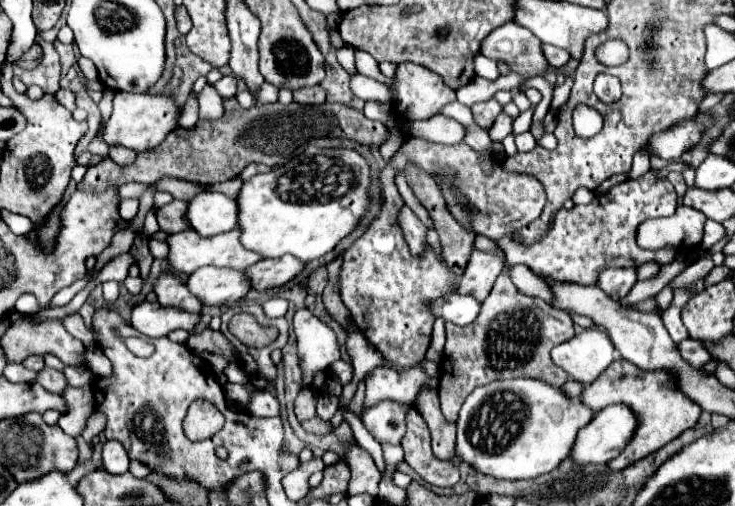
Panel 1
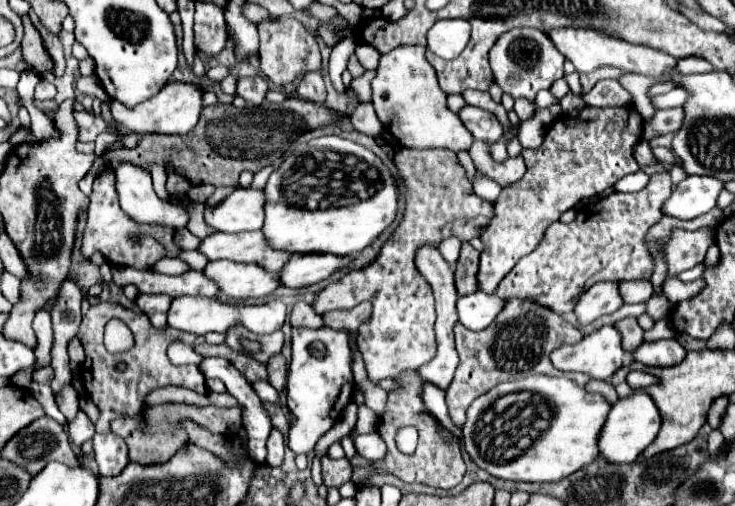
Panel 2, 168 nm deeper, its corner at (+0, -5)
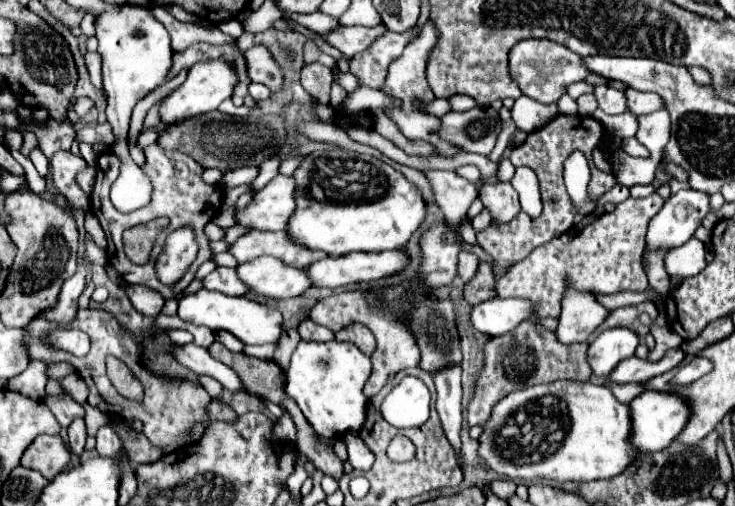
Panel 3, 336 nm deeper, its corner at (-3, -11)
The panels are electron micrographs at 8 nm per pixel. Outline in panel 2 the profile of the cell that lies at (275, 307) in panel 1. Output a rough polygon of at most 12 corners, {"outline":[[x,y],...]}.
{"outline":[[219,297],[173,299],[171,327],[197,335],[241,325],[255,335],[281,329],[285,305],[239,305]]}

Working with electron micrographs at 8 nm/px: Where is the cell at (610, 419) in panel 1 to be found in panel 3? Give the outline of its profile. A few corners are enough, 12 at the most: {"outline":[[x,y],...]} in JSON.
{"outline":[[644,391],[630,401],[630,443],[662,451],[684,429],[682,397]]}

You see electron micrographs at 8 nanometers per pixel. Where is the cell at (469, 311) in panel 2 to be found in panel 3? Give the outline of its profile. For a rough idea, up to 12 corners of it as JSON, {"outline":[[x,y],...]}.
{"outline":[[488,299],[470,311],[484,335],[504,335],[534,319],[526,299]]}

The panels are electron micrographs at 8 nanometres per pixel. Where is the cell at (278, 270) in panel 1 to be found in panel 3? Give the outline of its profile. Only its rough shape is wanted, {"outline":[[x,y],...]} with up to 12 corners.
{"outline":[[404,251],[324,257],[306,273],[314,287],[376,281],[406,265]]}

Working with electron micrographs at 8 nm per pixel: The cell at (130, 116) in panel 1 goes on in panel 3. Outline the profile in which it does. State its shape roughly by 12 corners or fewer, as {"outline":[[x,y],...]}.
{"outline":[[226,61],[196,63],[158,109],[164,125],[218,109],[238,77]]}

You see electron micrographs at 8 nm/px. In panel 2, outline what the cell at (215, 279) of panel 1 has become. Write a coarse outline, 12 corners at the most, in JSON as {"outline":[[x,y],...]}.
{"outline":[[211,261],[205,275],[235,301],[267,297],[279,273],[257,263]]}

